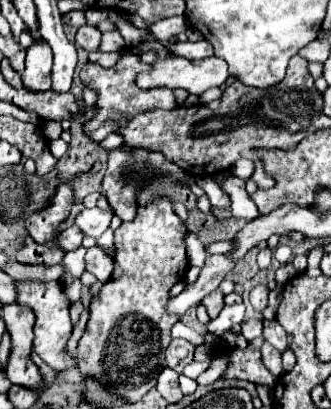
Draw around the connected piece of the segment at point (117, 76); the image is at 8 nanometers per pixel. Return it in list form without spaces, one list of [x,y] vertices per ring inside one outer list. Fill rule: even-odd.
[[[127,52],[113,68],[101,68],[99,64],[93,64],[93,62],[87,62],[79,76],[81,80],[85,82],[85,86],[97,90],[99,94],[99,100],[97,100],[97,106],[103,108],[91,122],[83,124],[83,132],[85,136],[89,136],[89,140],[93,142],[101,142],[107,134],[111,134],[113,130],[117,130],[119,126],[125,126],[129,118],[137,116],[137,114],[143,114],[147,110],[155,110],[155,108],[175,108],[177,102],[175,102],[175,96],[171,90],[167,88],[153,88],[153,90],[141,90],[137,84],[135,84],[135,76],[139,72],[145,72],[149,70],[149,64],[143,64],[141,58],[133,52]],[[111,114],[111,118],[109,118]]]

